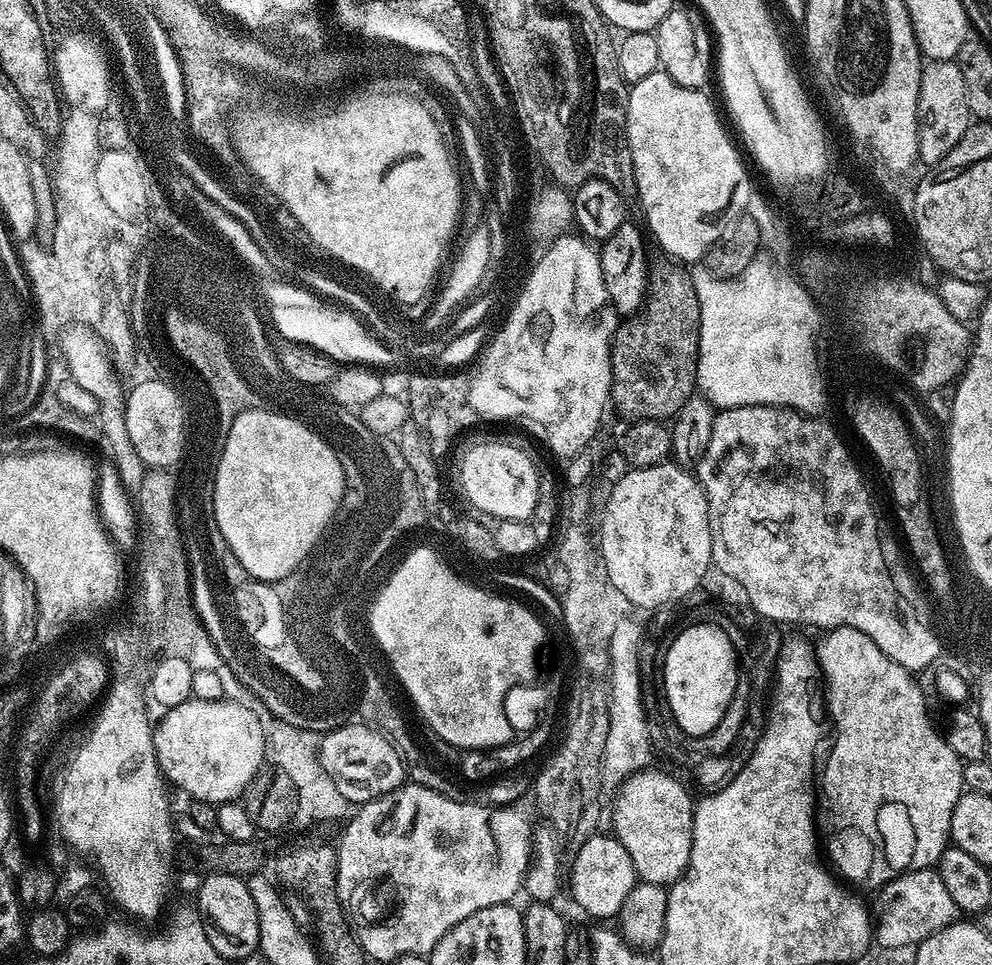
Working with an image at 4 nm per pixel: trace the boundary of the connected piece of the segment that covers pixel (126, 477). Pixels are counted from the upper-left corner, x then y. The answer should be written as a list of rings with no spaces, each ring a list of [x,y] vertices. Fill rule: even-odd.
[[[85,324],[73,327],[64,336],[64,348],[69,357],[71,375],[79,391],[89,392],[96,399],[96,404],[100,407],[98,415],[99,435],[104,438],[104,444],[108,447],[107,455],[112,460],[114,466],[118,468],[118,474],[125,488],[135,489],[143,480],[146,473],[146,466],[142,458],[134,450],[134,442],[130,442],[130,434],[126,430],[126,414],[124,413],[124,401],[126,394],[114,396],[110,388],[104,390],[104,380],[101,378],[104,372],[104,363],[101,362],[104,352],[100,348],[102,338],[99,331],[85,331]]]

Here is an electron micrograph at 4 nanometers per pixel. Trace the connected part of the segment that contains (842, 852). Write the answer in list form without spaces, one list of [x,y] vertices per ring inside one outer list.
[[[834,628],[827,633],[828,636],[821,642],[820,648],[815,649],[816,658],[820,665],[823,683],[826,685],[826,708],[832,711],[832,720],[836,723],[836,737],[832,740],[832,753],[828,756],[828,761],[823,761],[822,776],[824,772],[824,796],[828,799],[828,804],[832,807],[832,812],[836,815],[836,829],[832,832],[832,837],[826,844],[826,852],[832,855],[831,863],[836,863],[835,871],[841,877],[846,876],[850,880],[857,880],[860,884],[869,884],[873,890],[879,889],[881,885],[899,876],[901,872],[911,872],[914,868],[932,868],[936,861],[940,859],[945,848],[950,844],[950,818],[954,814],[954,806],[958,798],[965,791],[964,787],[964,764],[950,750],[950,746],[944,740],[941,729],[936,729],[932,725],[932,720],[928,717],[928,700],[923,690],[920,689],[917,677],[903,668],[898,662],[894,662],[862,630],[853,628]]]

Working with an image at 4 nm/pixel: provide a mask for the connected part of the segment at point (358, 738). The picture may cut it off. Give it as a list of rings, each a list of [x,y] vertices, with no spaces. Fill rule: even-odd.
[[[344,725],[321,735],[322,767],[330,774],[338,794],[349,805],[359,806],[390,794],[405,783],[405,761],[396,751],[391,739],[383,737],[365,725]]]

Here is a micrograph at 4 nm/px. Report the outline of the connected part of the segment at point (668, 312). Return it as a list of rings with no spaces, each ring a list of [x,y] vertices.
[[[668,258],[663,259],[653,259],[651,261],[648,274],[648,291],[644,303],[641,304],[637,312],[633,312],[631,316],[621,319],[617,323],[616,331],[612,333],[612,390],[610,393],[610,404],[611,407],[616,407],[625,416],[625,421],[628,422],[638,420],[671,421],[678,414],[678,410],[682,410],[685,402],[697,391],[696,363],[698,362],[698,346],[700,345],[700,307],[698,306],[698,294],[694,290],[691,271],[685,270],[685,272],[680,272],[681,265],[679,263],[673,262]]]

